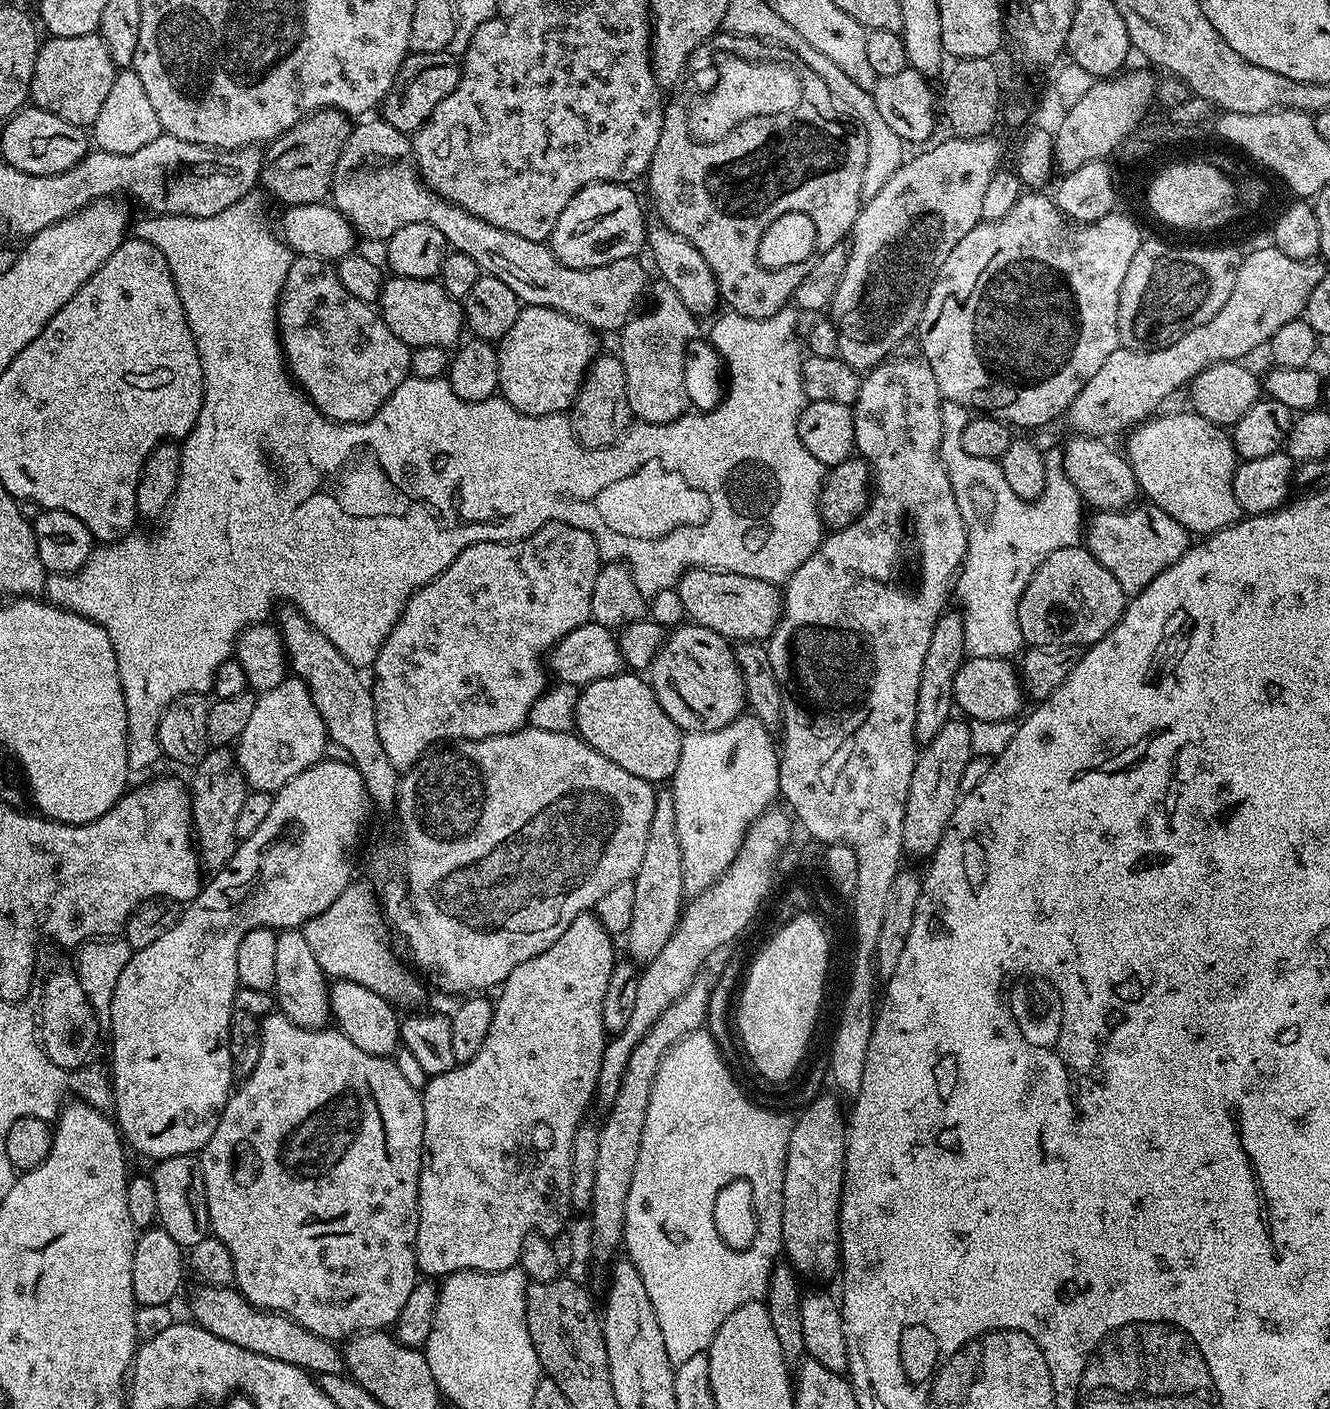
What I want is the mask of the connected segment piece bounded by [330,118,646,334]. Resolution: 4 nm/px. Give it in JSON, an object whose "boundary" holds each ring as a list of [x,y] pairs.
{"boundary":[[[382,118],[372,119],[365,119],[353,127],[336,163],[330,193],[331,203],[352,223],[352,227],[363,239],[365,236],[368,240],[386,242],[402,226],[429,224],[442,230],[442,234],[455,251],[474,258],[483,275],[498,278],[498,282],[506,282],[506,286],[510,286],[510,290],[514,290],[514,294],[520,299],[521,305],[553,308],[600,334],[619,333],[620,329],[632,319],[637,311],[636,299],[646,292],[644,268],[639,264],[641,262],[639,259],[622,258],[618,262],[610,262],[597,268],[571,268],[552,253],[547,243],[527,240],[518,234],[510,234],[508,230],[490,226],[488,222],[482,222],[477,216],[439,196],[421,180],[412,159],[411,139],[405,133],[394,130],[394,126],[387,124]]]}

